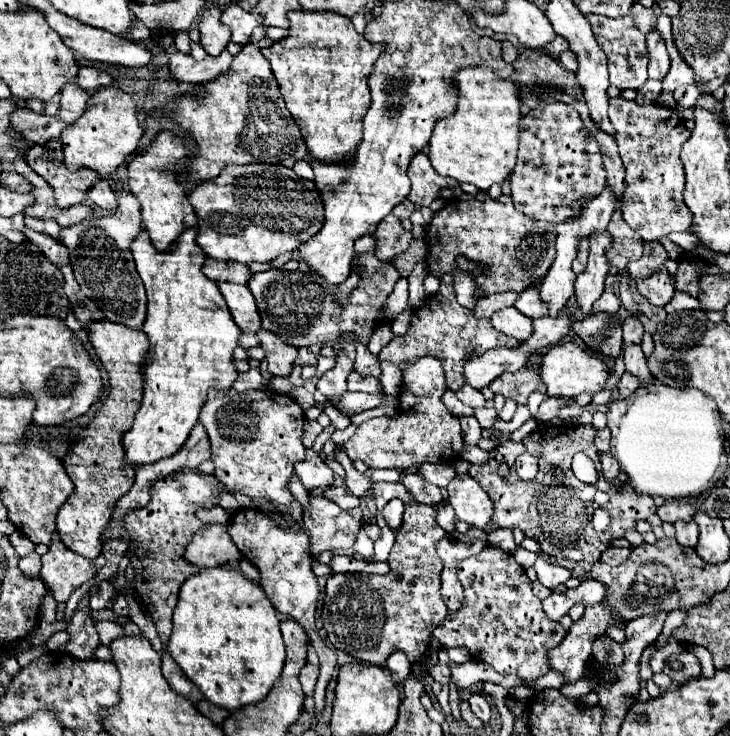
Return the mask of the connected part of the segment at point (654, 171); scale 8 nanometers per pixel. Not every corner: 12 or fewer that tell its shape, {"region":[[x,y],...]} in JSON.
{"region":[[611,98],[625,222],[647,242],[691,226],[675,108]]}

